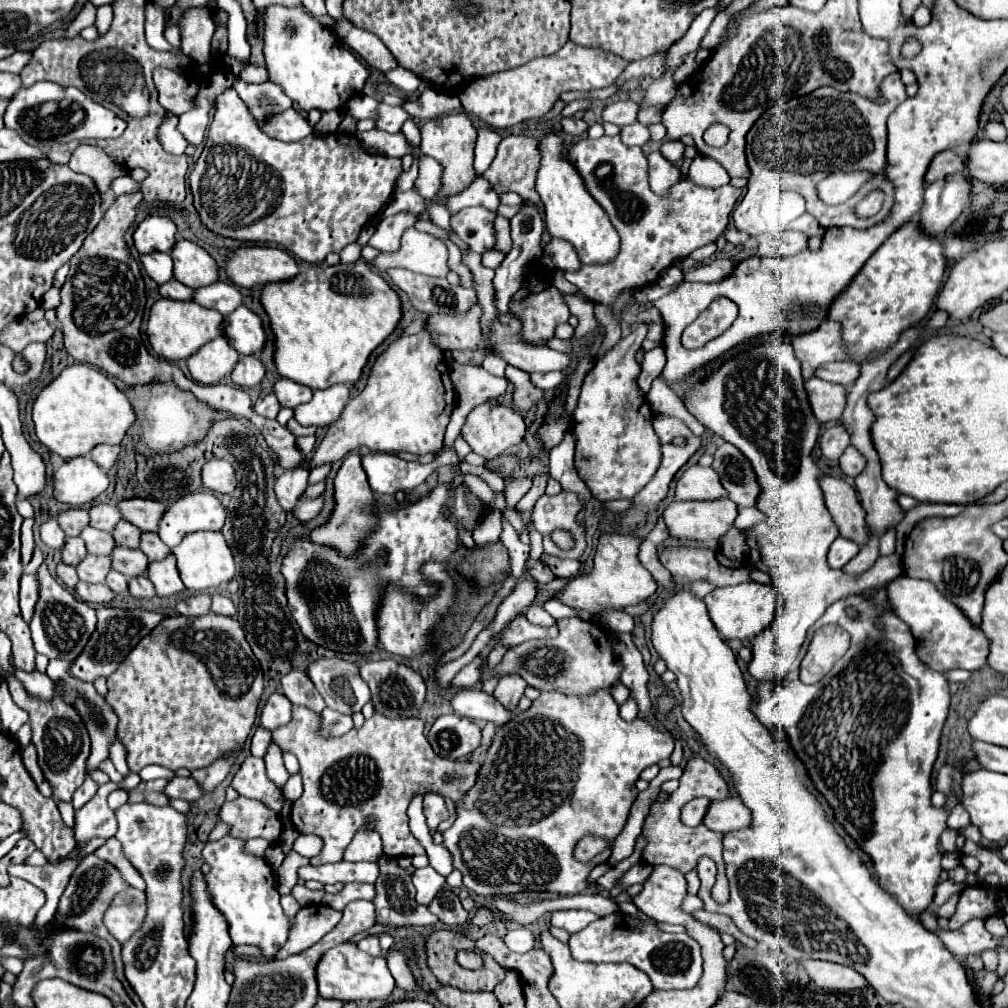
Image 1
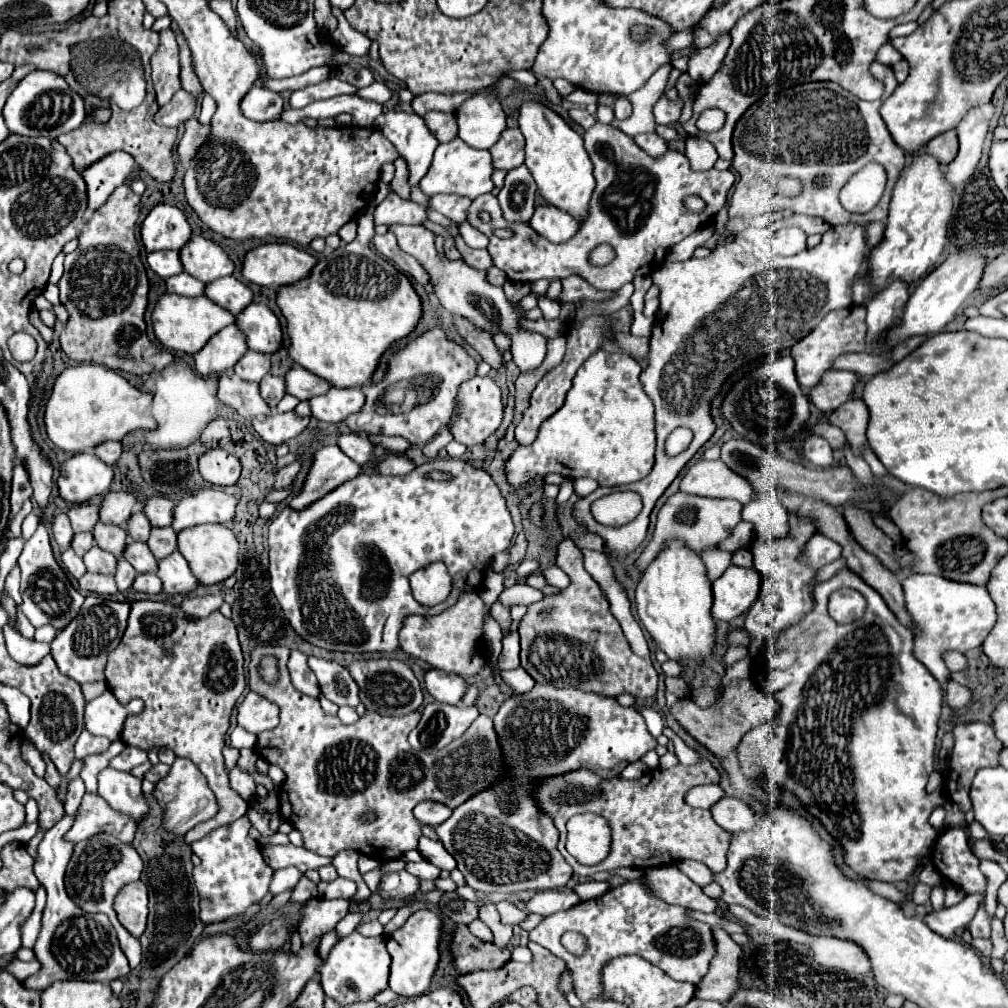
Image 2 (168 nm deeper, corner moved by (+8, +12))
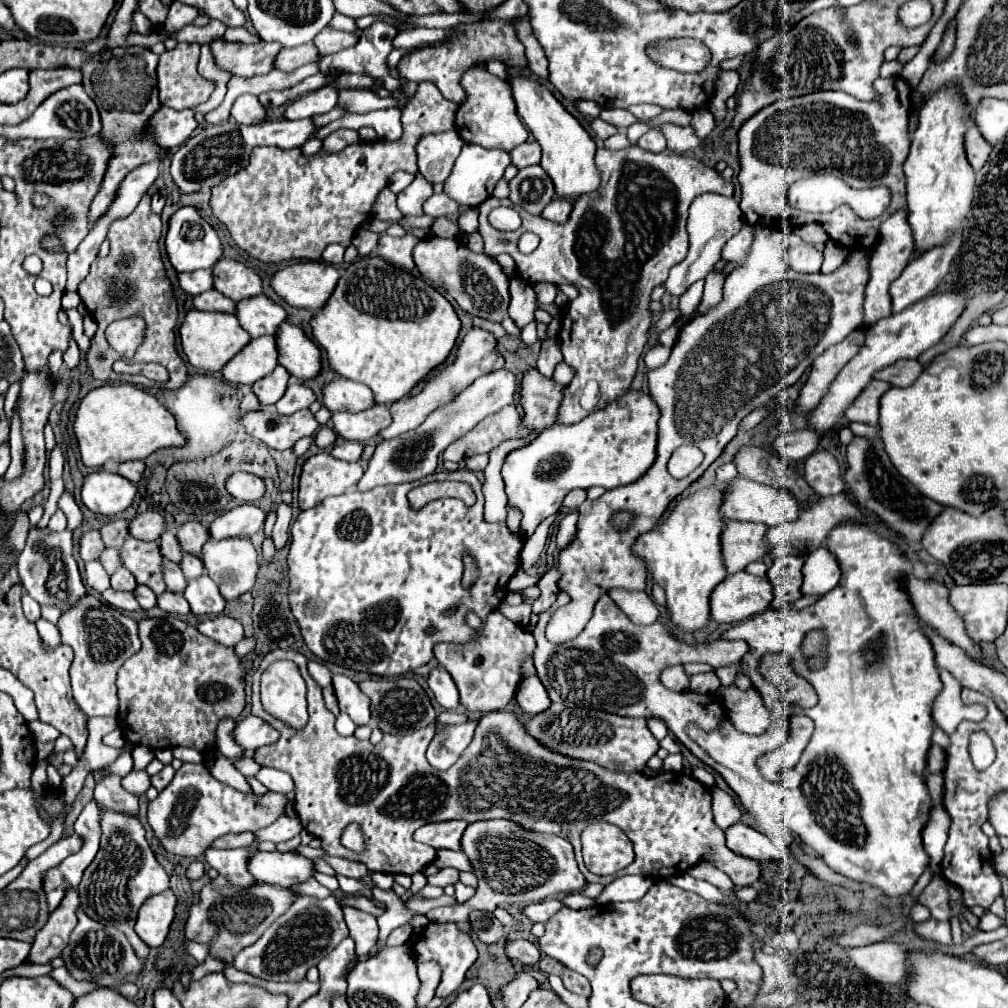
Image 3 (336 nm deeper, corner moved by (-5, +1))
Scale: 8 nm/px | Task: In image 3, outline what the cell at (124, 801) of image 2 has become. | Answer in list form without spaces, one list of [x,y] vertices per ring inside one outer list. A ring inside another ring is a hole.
[[[131,771],[129,775],[125,775],[125,777],[121,779],[121,787],[123,787],[125,791],[141,797],[141,795],[145,795],[147,789],[151,787],[149,775],[147,775],[145,771]]]

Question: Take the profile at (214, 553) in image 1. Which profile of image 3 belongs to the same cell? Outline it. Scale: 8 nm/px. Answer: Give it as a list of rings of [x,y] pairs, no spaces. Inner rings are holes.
[[[227,539],[227,541],[207,541],[201,549],[201,561],[205,565],[207,575],[217,583],[221,595],[229,599],[237,599],[245,591],[251,591],[257,577],[257,551],[249,539]]]

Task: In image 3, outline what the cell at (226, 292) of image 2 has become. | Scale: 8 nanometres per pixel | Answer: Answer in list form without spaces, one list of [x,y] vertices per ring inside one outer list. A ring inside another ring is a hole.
[[[255,295],[237,301],[235,317],[251,337],[275,335],[279,323],[285,321],[285,309],[265,295]]]

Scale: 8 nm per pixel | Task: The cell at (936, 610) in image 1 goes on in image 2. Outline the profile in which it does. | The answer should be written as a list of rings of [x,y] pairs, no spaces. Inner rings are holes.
[[[914,574],[902,580],[906,608],[914,622],[920,626],[920,636],[914,640],[914,656],[930,670],[938,682],[948,682],[948,668],[942,660],[942,652],[958,650],[968,652],[978,648],[996,624],[996,608],[986,586],[958,584],[934,574]]]

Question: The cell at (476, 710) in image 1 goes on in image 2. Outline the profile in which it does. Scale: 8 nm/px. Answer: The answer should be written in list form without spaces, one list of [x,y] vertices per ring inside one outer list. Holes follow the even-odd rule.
[[[434,668],[424,674],[424,686],[428,694],[442,704],[460,704],[466,690],[466,682],[460,676],[452,676]]]

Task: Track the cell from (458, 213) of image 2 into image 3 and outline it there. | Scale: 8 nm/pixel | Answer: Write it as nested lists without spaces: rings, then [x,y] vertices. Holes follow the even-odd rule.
[[[439,193],[439,195],[431,195],[431,199],[425,201],[423,211],[425,215],[431,215],[431,217],[457,217],[461,211],[461,205],[451,197],[447,197],[445,193]]]

